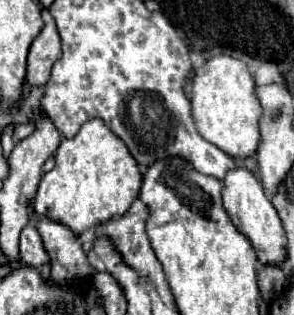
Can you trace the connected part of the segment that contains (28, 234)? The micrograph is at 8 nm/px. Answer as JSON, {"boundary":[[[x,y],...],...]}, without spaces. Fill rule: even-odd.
{"boundary":[[[27,225],[21,231],[21,247],[19,249],[21,249],[21,259],[31,267],[41,267],[49,261],[49,255],[43,247],[43,239],[37,233],[37,229],[31,225]]]}

